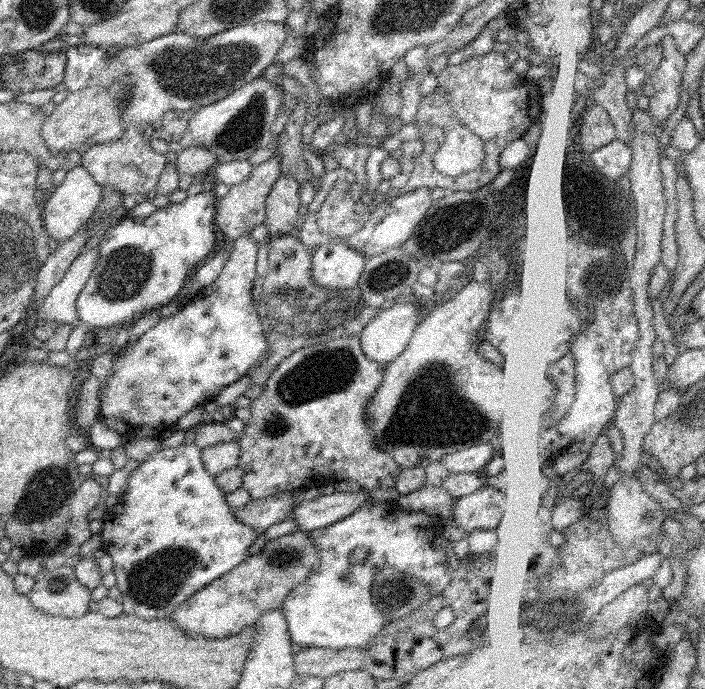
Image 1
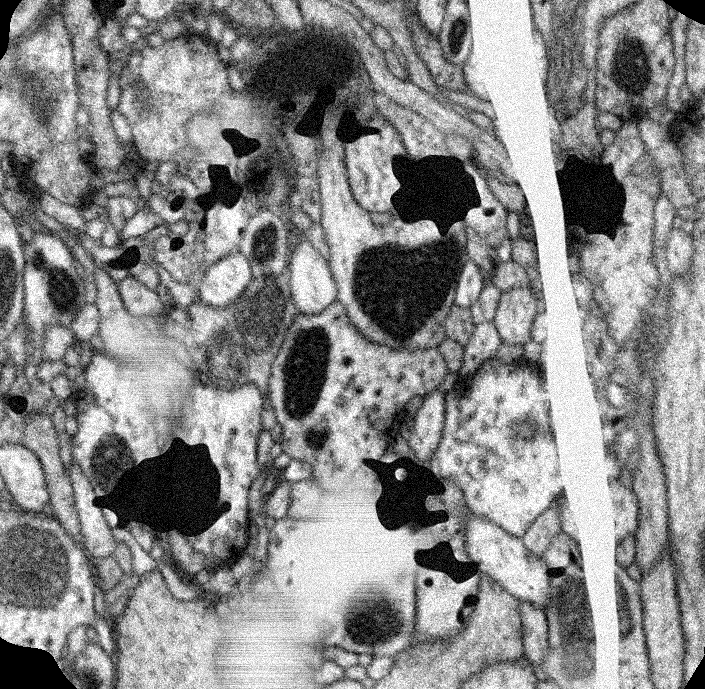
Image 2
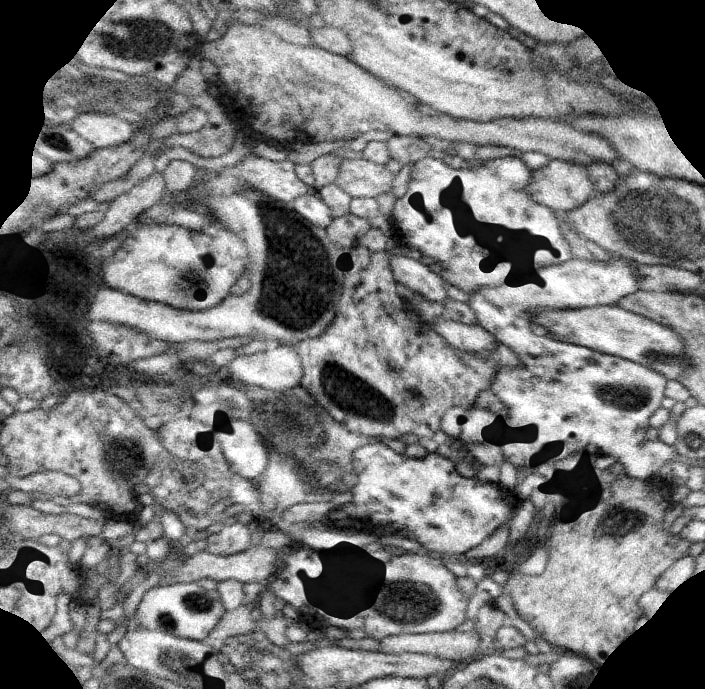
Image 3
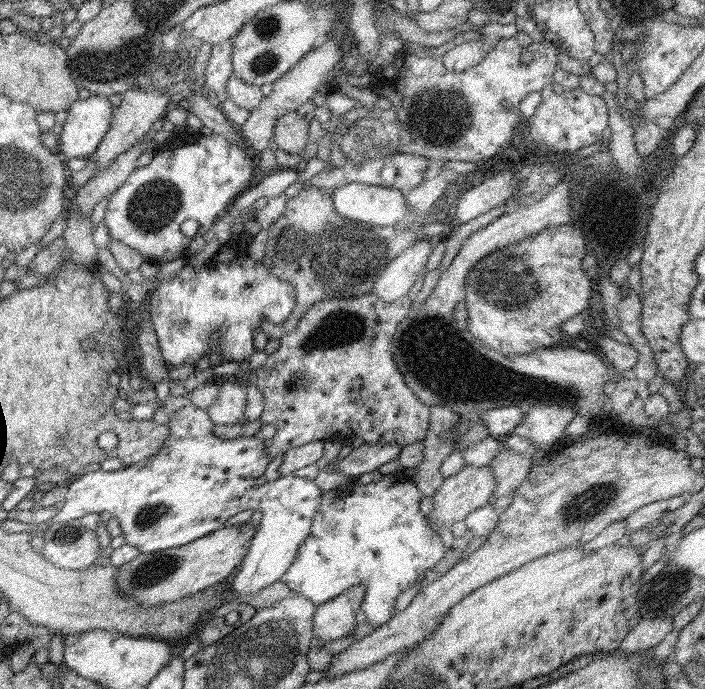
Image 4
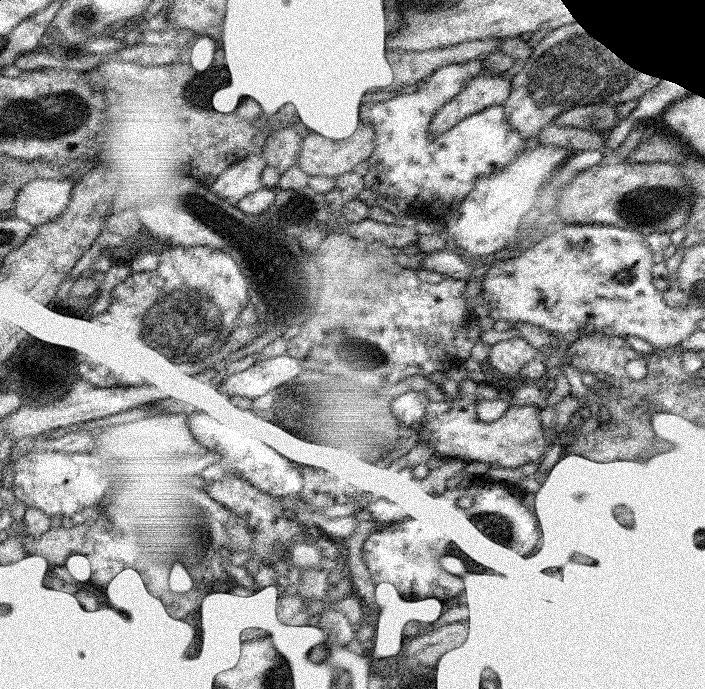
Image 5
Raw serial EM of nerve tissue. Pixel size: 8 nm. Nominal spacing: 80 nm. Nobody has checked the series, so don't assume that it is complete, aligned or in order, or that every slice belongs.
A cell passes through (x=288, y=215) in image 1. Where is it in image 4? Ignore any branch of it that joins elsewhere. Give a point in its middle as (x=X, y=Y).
(x=290, y=134)

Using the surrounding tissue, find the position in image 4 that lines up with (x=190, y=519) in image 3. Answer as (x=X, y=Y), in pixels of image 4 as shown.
(x=340, y=122)

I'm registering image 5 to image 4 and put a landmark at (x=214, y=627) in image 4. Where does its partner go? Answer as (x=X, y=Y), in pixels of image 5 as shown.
(x=611, y=114)

